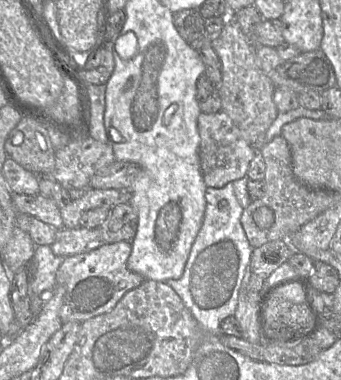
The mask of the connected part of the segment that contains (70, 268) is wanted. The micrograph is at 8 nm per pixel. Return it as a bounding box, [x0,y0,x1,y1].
[56,241,145,323]

